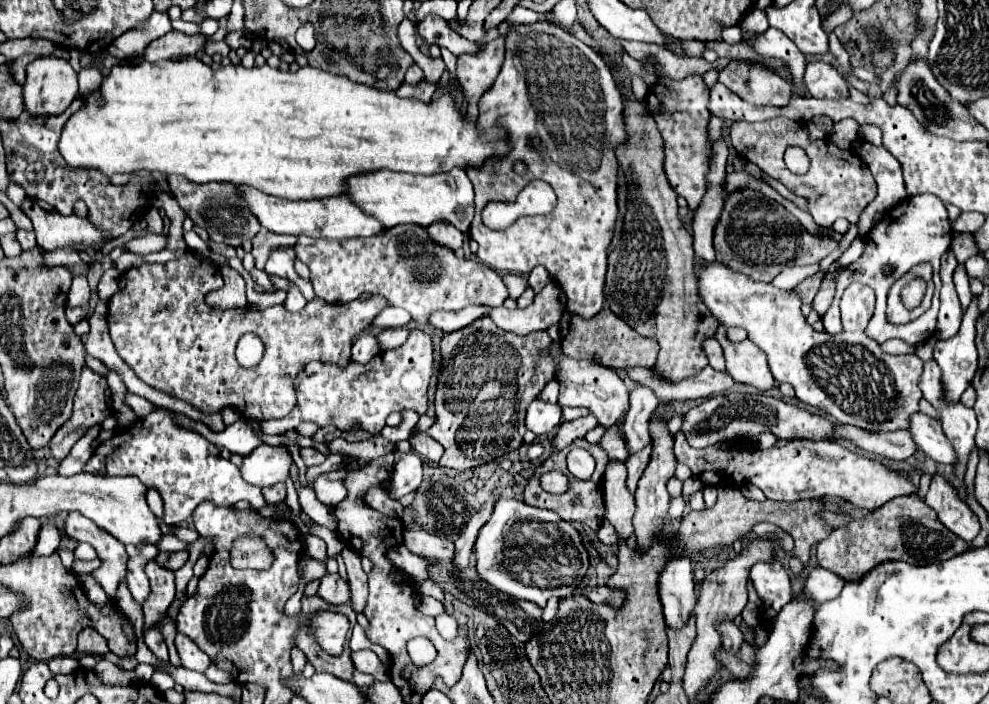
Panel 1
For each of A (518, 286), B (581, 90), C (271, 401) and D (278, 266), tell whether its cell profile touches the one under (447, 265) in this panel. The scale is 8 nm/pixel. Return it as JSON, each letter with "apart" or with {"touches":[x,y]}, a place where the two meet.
{"A":{"touches":[505,285]},"B":{"touches":[487,265]},"C":{"touches":[335,304]},"D":{"touches":[312,288]}}

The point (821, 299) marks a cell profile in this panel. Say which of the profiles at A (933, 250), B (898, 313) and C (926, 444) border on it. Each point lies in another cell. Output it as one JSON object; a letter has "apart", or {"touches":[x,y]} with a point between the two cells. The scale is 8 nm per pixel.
{"A":{"touches":[834,293]},"B":"apart","C":"apart"}

